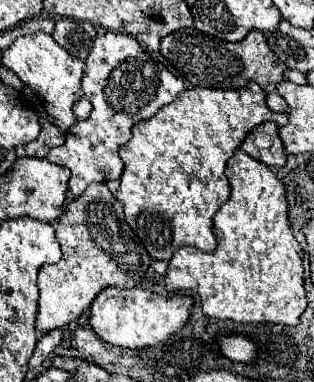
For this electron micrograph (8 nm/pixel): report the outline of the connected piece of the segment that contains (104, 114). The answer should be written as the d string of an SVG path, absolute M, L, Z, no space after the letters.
M105 32L97 36L93 48L85 60L83 92L93 104L93 112L87 120L73 124L67 132L67 140L59 148L51 148L47 160L71 170L69 190L83 190L93 182L117 180L123 172L119 160L119 148L131 138L131 128L145 118L151 118L161 106L171 104L185 84L175 78L163 64L155 62L133 36Z

